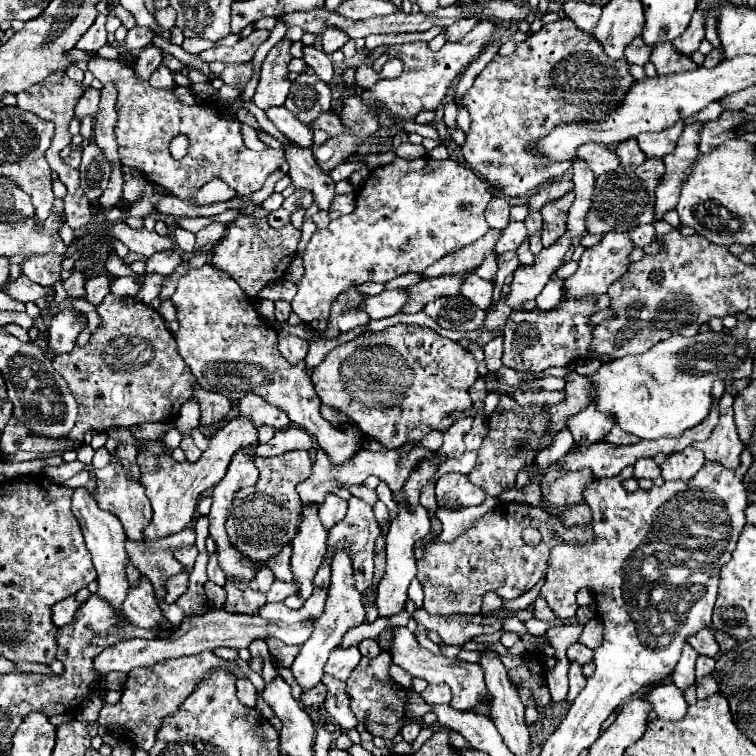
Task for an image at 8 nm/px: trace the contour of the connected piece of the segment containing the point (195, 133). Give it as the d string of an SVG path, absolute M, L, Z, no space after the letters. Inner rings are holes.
M92 58L88 70L102 82L114 84L118 90L116 112L118 124L114 128L118 154L122 166L140 170L146 180L162 186L166 192L178 196L180 200L190 200L204 184L214 178L224 180L238 198L250 196L260 190L266 178L278 170L284 162L284 152L274 148L264 148L262 152L252 152L242 142L240 122L226 120L216 112L212 102L196 102L194 106L182 104L174 96L174 88L152 88L146 80L138 80L132 68L122 66L118 60ZM184 134L188 138L188 152L182 160L174 160L168 146L172 138Z

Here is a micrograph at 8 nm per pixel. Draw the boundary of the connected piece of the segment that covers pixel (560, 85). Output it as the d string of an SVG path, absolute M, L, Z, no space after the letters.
M570 18L544 24L540 32L516 44L516 50L512 54L494 56L494 60L476 76L472 88L462 96L462 102L472 118L470 130L466 132L466 142L462 144L464 160L470 164L472 170L476 170L482 178L486 178L492 186L500 188L510 198L528 196L544 182L564 176L572 162L548 164L544 156L530 154L526 150L526 144L532 140L540 140L550 132L550 128L558 124L584 122L592 116L604 116L618 108L630 84L634 82L628 66L630 64L626 60L612 62L604 54L602 46L588 32L578 30L574 22L570 22Z

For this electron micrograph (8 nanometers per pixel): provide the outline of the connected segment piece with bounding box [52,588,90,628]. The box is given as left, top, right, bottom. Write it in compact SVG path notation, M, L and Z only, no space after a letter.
M82 588L76 596L68 596L68 598L60 600L58 604L54 604L54 608L52 608L52 620L54 620L54 624L56 624L58 628L64 626L64 624L68 624L68 622L74 618L74 612L78 610L78 606L80 606L88 596L90 596L88 588Z

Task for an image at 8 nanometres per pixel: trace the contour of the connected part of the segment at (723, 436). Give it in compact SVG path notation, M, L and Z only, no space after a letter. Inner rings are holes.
M724 392L720 398L720 422L714 428L712 436L704 442L694 444L694 448L702 450L706 456L706 462L720 462L724 468L738 468L740 454L742 454L742 442L738 438L734 416L732 416L732 404L734 398L730 392Z

